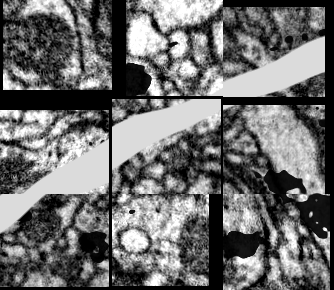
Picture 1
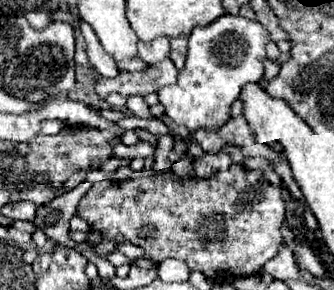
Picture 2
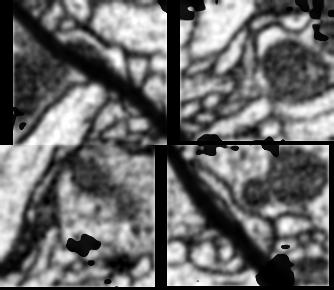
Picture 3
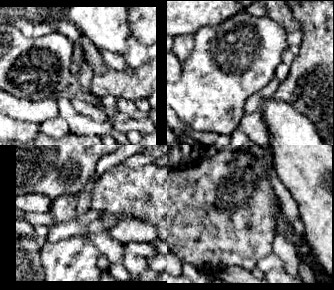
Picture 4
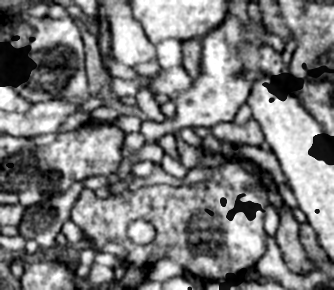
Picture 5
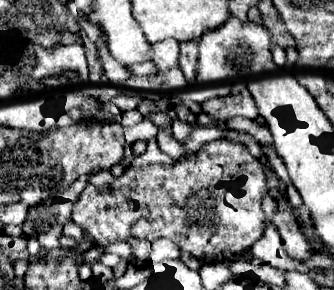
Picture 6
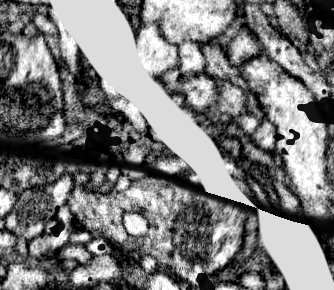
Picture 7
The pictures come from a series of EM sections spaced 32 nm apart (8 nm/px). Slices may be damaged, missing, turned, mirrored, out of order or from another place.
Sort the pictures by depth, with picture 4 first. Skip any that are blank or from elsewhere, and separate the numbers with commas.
4, 3, 2, 6, 5, 1, 7

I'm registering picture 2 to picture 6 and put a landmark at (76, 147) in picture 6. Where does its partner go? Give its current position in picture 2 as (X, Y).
(62, 153)

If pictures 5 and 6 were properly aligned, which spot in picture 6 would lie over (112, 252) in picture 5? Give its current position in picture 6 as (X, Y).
(114, 252)

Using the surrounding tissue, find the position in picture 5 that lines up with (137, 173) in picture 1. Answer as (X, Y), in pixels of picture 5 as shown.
(135, 155)

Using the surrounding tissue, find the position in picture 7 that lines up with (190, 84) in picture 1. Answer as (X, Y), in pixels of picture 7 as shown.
(204, 96)

